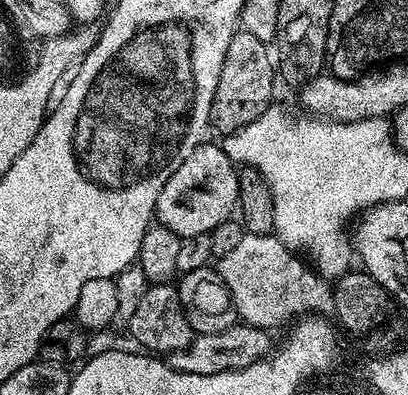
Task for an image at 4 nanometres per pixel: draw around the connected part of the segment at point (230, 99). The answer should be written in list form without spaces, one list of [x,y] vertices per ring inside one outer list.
[[[238,29],[233,32],[231,45],[227,45],[227,57],[223,57],[223,69],[219,73],[219,85],[215,89],[215,97],[209,114],[212,126],[218,127],[221,133],[232,133],[251,125],[274,102],[273,75],[275,79],[275,59],[267,48],[266,40],[260,39],[255,33]]]

